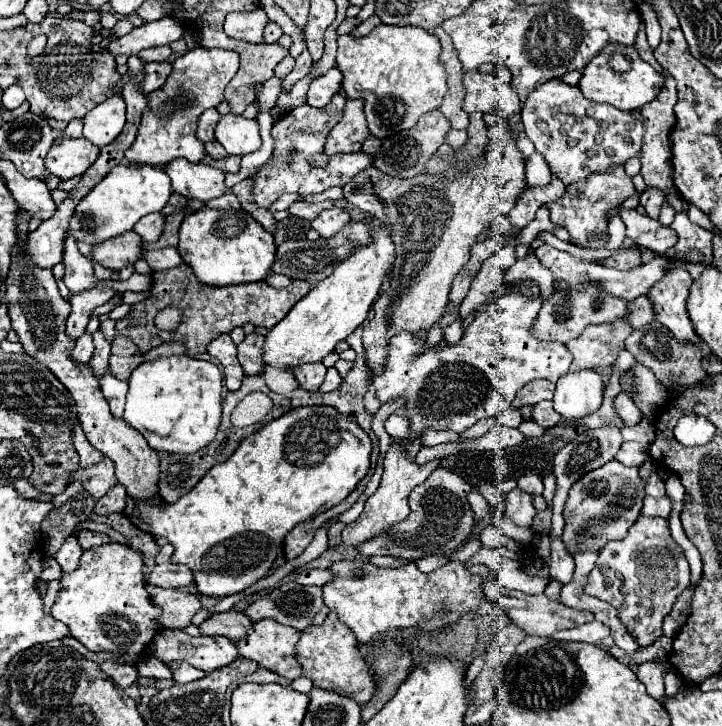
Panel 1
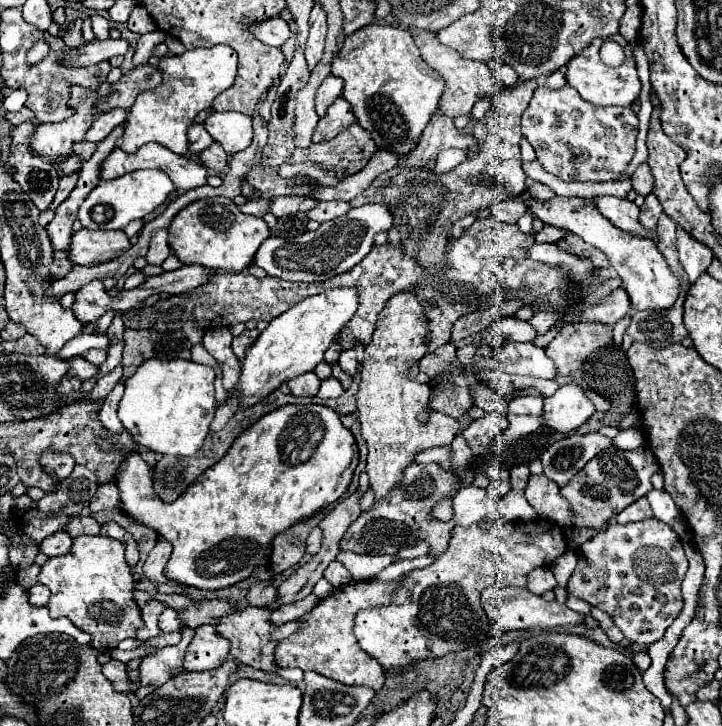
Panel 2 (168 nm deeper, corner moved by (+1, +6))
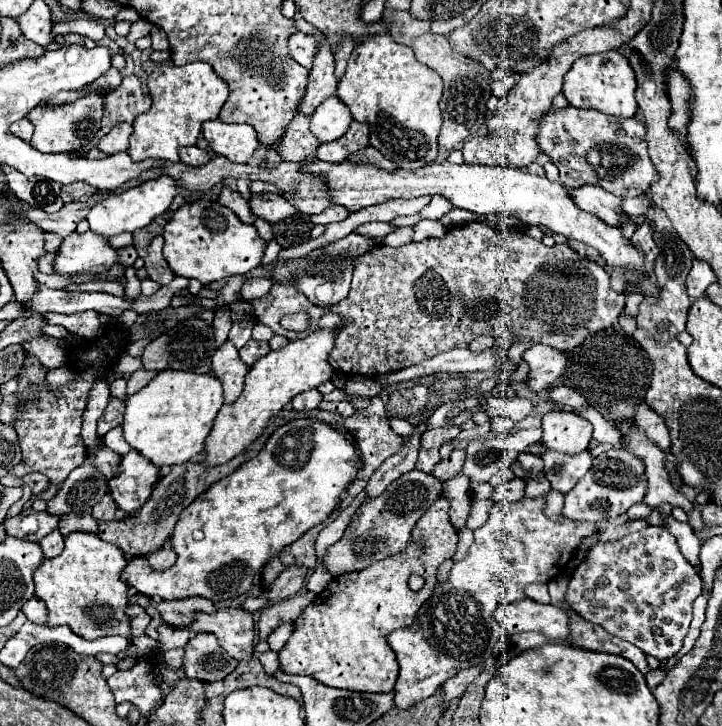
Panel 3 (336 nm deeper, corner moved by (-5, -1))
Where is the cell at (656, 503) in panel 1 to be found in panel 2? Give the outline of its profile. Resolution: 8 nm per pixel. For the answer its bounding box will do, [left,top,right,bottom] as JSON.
[617,497,653,523]

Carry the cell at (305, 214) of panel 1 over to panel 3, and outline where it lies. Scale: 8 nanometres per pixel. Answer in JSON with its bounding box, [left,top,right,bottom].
[249,192,297,224]

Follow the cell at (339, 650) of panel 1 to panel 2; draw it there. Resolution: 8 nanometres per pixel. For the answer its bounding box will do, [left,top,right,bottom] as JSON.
[275,581,395,691]

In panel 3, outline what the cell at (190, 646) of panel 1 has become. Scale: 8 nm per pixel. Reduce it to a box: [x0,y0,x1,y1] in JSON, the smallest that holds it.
[183,634,237,682]

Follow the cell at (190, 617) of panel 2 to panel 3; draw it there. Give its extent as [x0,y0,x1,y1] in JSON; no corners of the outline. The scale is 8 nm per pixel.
[155,598,215,628]

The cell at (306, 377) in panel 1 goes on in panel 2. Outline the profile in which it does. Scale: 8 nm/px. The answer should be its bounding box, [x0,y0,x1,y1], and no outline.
[287,371,319,397]

